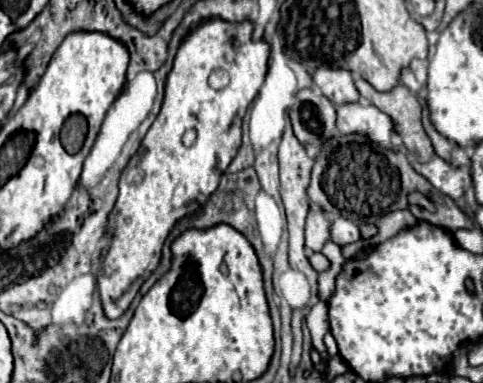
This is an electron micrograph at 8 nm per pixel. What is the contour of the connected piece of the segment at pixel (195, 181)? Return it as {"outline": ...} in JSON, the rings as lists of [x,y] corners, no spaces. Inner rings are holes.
{"outline":[[[210,20],[198,26],[180,46],[174,60],[174,68],[166,80],[166,96],[162,102],[162,110],[156,116],[154,124],[150,126],[148,134],[144,136],[140,150],[132,156],[128,164],[128,168],[142,170],[144,176],[140,182],[134,182],[134,184],[128,184],[128,178],[120,180],[120,196],[114,206],[116,210],[112,210],[110,214],[112,242],[106,256],[102,258],[102,268],[98,274],[98,290],[100,290],[106,318],[120,318],[128,310],[136,292],[144,284],[144,280],[158,268],[162,258],[162,246],[170,230],[176,226],[178,220],[198,212],[218,188],[220,176],[224,174],[232,158],[238,154],[240,140],[242,140],[242,118],[250,102],[256,98],[260,86],[264,84],[268,50],[270,46],[264,40],[260,42],[252,40],[250,22],[228,24],[220,20]],[[216,68],[222,68],[230,74],[230,84],[222,90],[214,90],[208,86],[208,76]],[[188,130],[196,132],[196,140],[190,146],[184,144],[184,134]]]}

